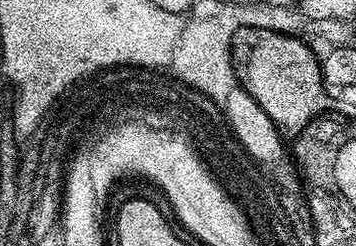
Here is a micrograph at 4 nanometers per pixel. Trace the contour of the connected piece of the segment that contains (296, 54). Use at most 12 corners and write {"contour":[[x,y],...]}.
{"contour":[[239,25],[242,89],[293,136],[328,90],[305,41]]}

